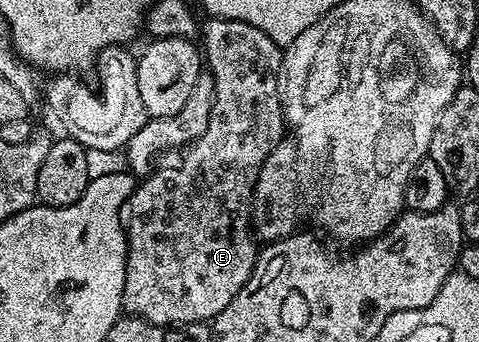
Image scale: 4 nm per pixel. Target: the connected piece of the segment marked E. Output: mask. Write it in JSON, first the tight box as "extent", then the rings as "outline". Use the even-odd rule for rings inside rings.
{"extent":[122,16,284,326],"outline":[[[213,16],[205,19],[200,30],[201,45],[204,47],[204,62],[208,67],[209,74],[214,78],[214,103],[212,104],[212,116],[208,116],[208,128],[204,136],[197,138],[185,147],[182,163],[179,166],[166,166],[163,170],[155,172],[151,178],[146,178],[135,185],[130,193],[130,198],[124,207],[124,229],[126,232],[126,275],[124,276],[124,296],[122,297],[122,308],[127,315],[135,318],[143,318],[157,326],[187,326],[189,322],[209,323],[217,318],[228,304],[244,288],[244,284],[252,276],[254,263],[258,261],[260,253],[259,243],[252,233],[252,219],[250,216],[250,205],[254,199],[254,189],[260,176],[260,168],[264,160],[268,160],[268,152],[276,148],[278,142],[284,138],[284,119],[282,116],[282,94],[278,90],[278,73],[282,70],[283,47],[276,45],[271,38],[264,36],[260,28],[256,28],[247,22],[240,20],[228,20],[227,18],[215,18]]]}

